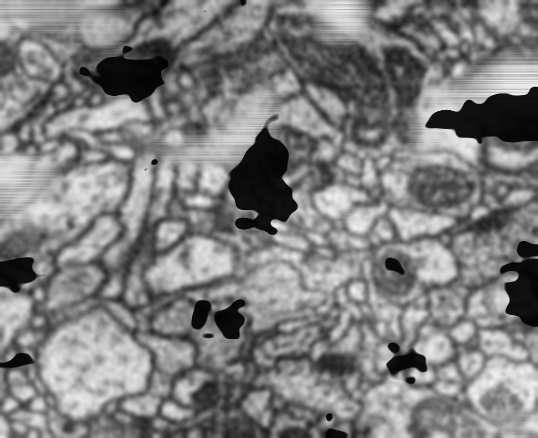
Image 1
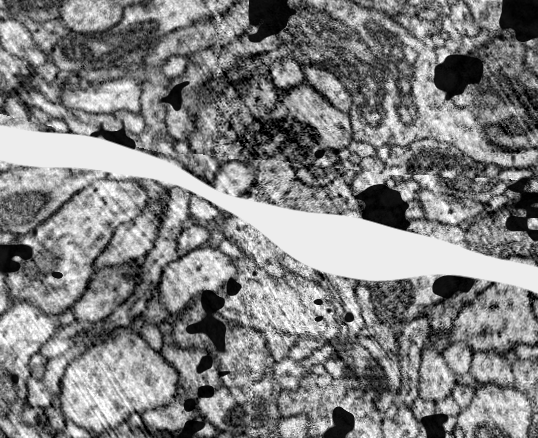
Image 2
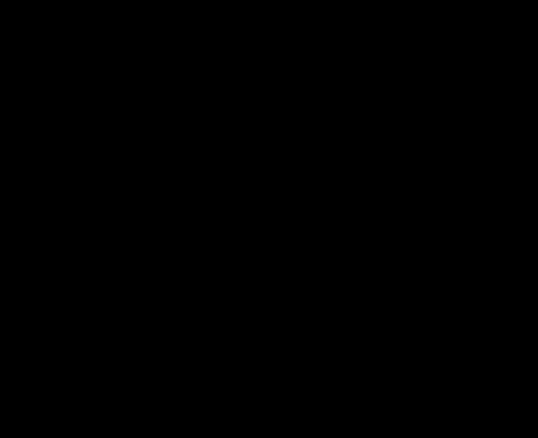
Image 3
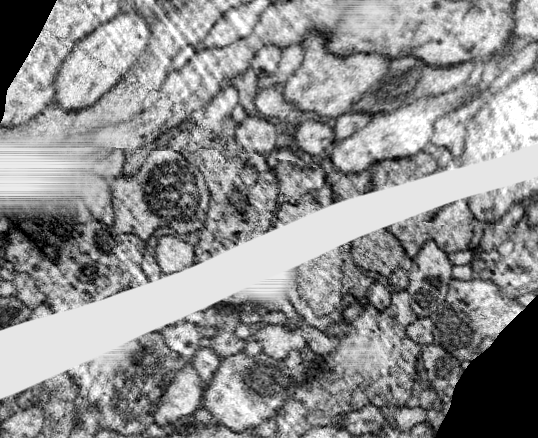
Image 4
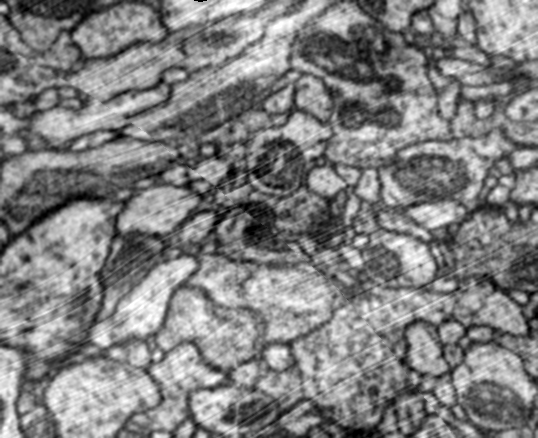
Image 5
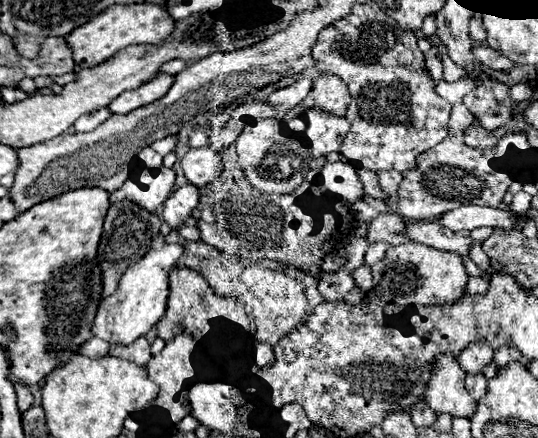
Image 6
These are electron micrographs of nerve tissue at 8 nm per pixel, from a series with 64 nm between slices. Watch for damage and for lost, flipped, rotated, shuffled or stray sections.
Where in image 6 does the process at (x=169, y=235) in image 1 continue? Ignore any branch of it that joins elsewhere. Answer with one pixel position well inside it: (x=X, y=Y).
(x=178, y=208)

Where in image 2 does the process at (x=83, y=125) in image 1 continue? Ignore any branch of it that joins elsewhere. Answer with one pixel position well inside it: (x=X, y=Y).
(x=110, y=96)

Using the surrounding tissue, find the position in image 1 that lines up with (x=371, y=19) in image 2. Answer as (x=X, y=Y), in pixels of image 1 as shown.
(x=376, y=29)

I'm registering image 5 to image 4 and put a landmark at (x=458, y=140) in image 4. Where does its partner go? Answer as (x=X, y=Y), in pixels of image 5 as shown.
(x=135, y=354)

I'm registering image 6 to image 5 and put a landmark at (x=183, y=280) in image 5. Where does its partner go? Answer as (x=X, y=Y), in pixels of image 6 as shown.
(x=179, y=264)

